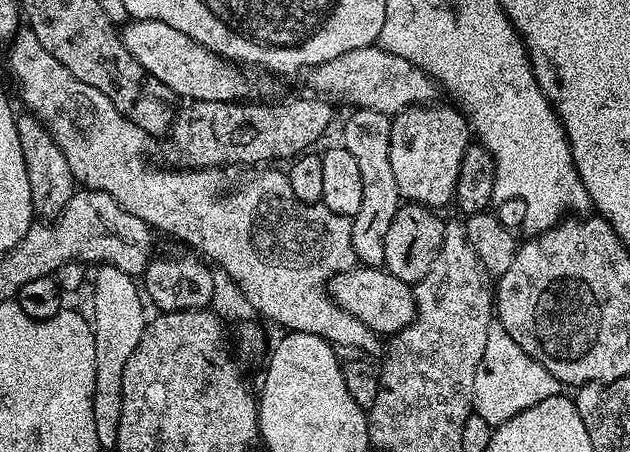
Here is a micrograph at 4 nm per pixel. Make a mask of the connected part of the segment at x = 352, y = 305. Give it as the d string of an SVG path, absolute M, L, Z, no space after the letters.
M357 266L348 272L333 276L330 295L342 310L354 314L360 322L366 322L377 334L391 338L401 332L416 317L416 293L413 285L394 278L380 266Z

